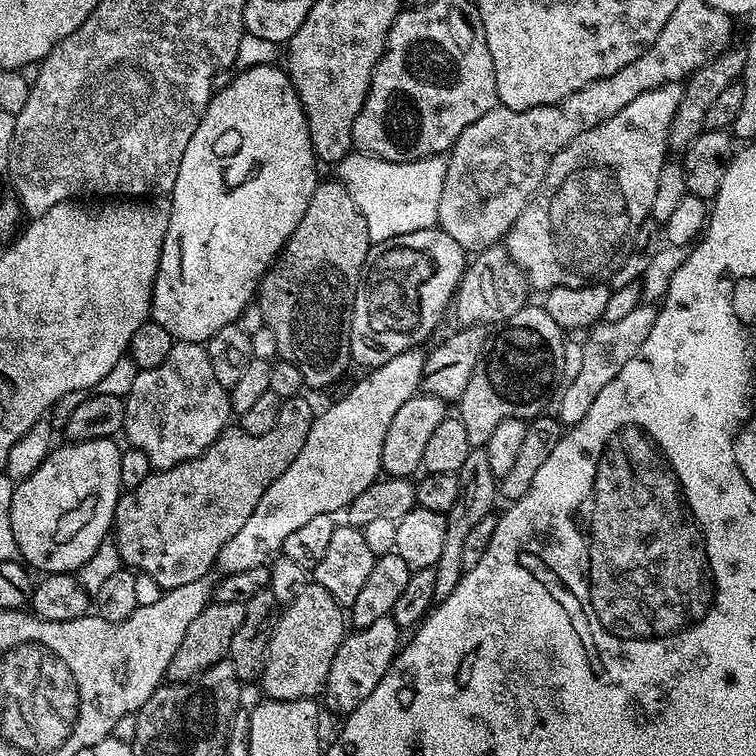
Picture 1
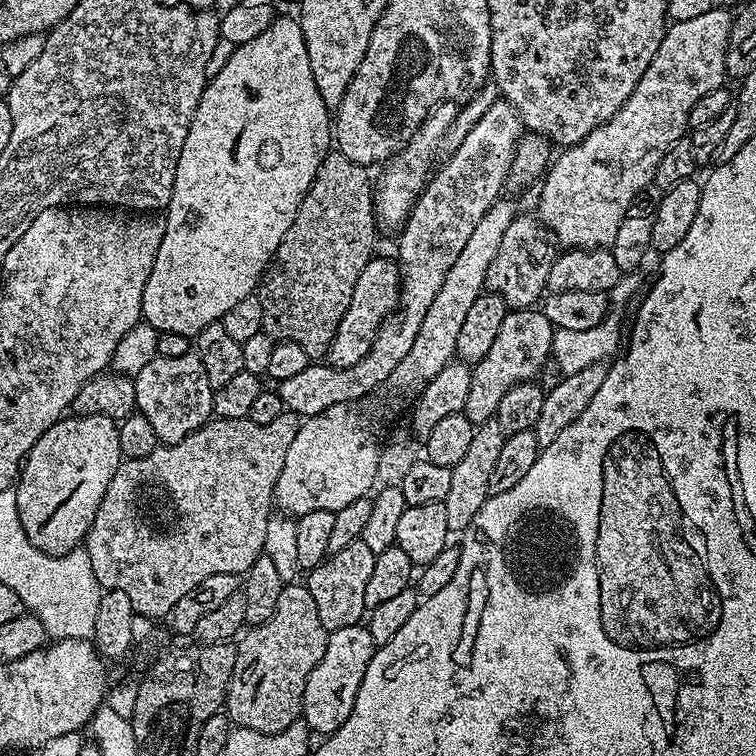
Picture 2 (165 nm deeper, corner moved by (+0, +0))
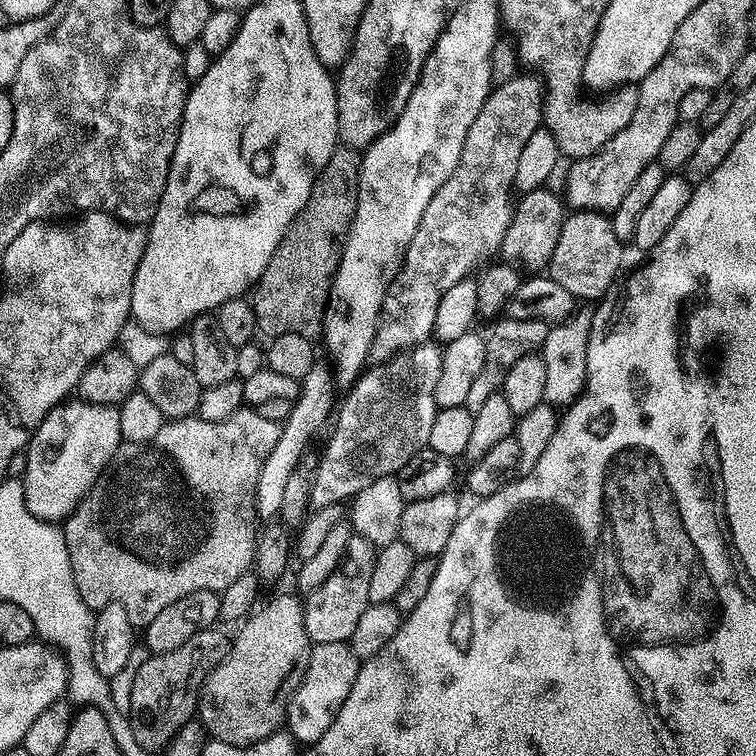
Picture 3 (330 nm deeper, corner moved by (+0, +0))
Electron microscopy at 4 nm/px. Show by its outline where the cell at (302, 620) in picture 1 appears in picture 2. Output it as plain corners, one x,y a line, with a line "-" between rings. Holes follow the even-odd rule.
285,583
282,595
278,597
278,606
274,614
270,614
266,622
249,627
236,644
234,674
228,683
226,701
226,715
233,725
273,736
286,730
286,726
290,726
295,720
301,719
302,694
306,690
306,678
310,670
314,670
314,666
322,662
322,654
326,654
328,634
326,626
322,626
318,618
318,606
310,594
307,583

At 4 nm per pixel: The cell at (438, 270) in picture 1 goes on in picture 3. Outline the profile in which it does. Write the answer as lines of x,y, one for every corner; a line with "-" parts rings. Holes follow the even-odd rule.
319,365
311,367
310,373
301,380
299,394
293,400
291,412
281,424
278,443
273,450
270,450
269,457
262,464
258,484
255,486
254,506
261,521
273,521
279,515
288,480
297,466
303,463
304,454
314,434
325,424
327,418
329,421
331,417
336,400
334,394
336,394
334,374
329,367
323,368

